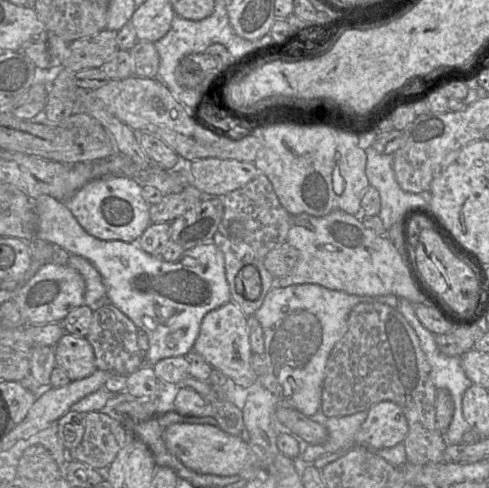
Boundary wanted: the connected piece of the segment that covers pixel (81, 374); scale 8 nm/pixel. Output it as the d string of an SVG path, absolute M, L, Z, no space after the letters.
M65 333L54 352L55 366L63 369L71 381L86 378L97 370L93 347L85 337Z

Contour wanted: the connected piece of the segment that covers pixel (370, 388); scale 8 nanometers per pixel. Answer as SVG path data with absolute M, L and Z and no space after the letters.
M360 303L350 312L347 332L328 358L321 413L326 417L343 417L367 411L381 401L394 402L403 410L409 427L403 441L407 462L413 465L447 462L447 443L436 425L436 390L431 367L406 318L383 303Z

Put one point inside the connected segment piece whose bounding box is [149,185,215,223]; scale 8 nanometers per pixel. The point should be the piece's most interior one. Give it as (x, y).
(171, 206)

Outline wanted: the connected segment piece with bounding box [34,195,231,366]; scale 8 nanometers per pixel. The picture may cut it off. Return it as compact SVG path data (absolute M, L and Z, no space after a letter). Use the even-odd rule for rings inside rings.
M40 195L34 200L36 212L36 237L62 247L70 254L88 260L100 273L110 303L124 313L149 339L149 349L145 353L144 365L153 366L158 361L177 356L186 356L194 347L199 335L203 317L210 311L231 301L225 276L224 257L221 250L207 242L184 250L176 262L165 262L161 257L152 256L131 243L120 240L101 240L88 234L77 222L64 202L51 196Z

